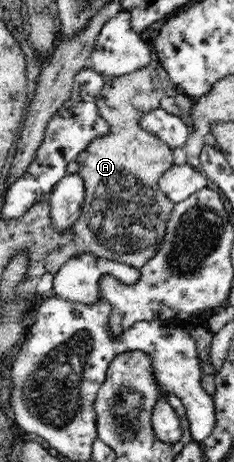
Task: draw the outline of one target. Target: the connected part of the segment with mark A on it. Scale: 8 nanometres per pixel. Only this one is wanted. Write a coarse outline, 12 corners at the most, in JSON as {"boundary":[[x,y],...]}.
{"boundary":[[154,68],[106,80],[111,126],[76,158],[85,198],[55,274],[91,253],[140,269],[175,204],[173,151],[139,122],[165,98]]}

